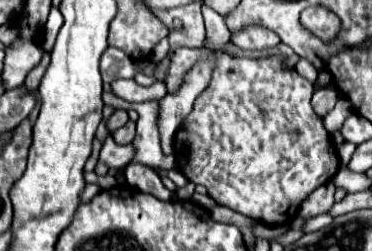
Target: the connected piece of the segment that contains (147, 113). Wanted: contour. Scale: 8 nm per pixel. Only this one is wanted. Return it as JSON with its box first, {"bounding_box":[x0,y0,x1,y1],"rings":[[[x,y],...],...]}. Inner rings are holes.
{"bounding_box":[102,92,178,170],"rings":[[[103,92],[102,99],[105,105],[111,105],[115,109],[134,109],[140,116],[138,118],[138,132],[132,142],[132,146],[136,150],[132,162],[164,170],[171,170],[178,166],[176,156],[164,156],[162,148],[160,148],[158,126],[154,124],[154,108],[158,106],[158,102],[134,104],[107,92]]]}

